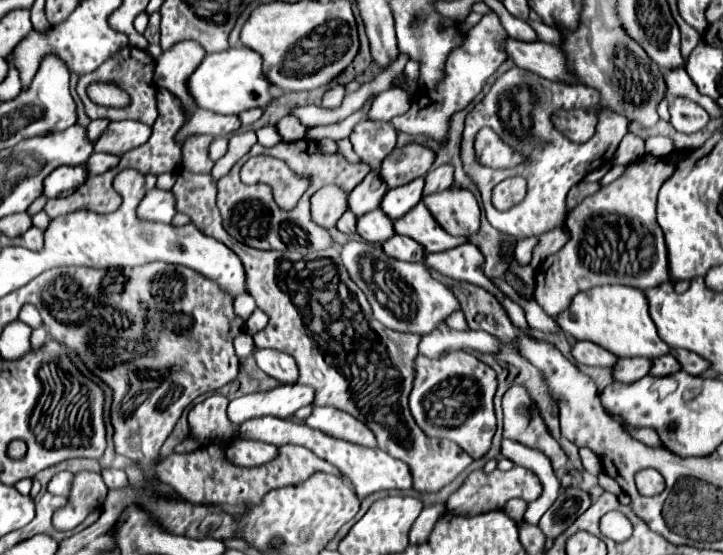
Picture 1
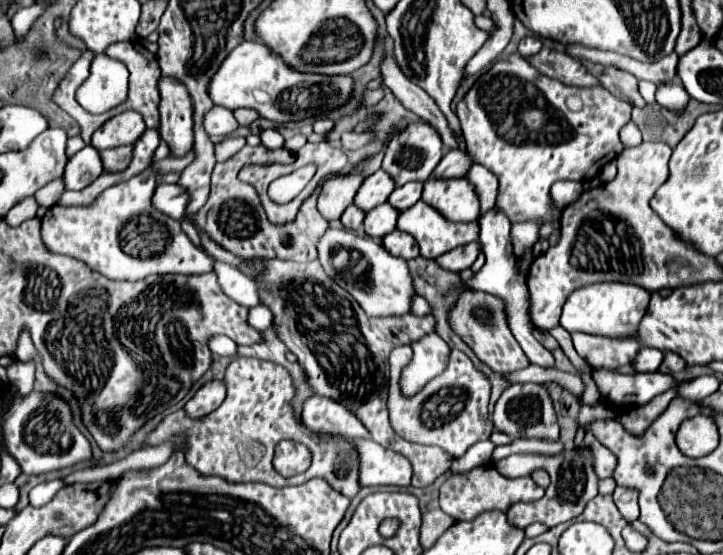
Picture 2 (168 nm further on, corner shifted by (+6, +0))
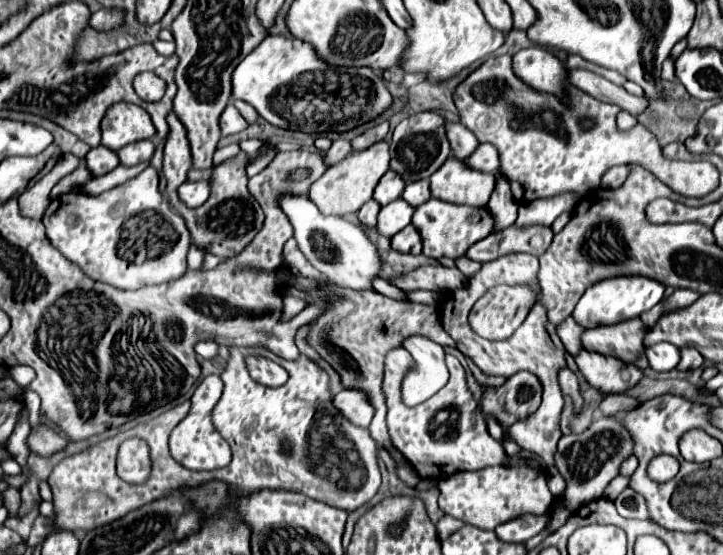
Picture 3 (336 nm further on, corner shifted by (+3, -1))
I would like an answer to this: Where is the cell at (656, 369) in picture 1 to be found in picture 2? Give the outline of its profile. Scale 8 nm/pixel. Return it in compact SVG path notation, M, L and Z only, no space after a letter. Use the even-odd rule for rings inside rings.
M664 352L664 360L660 364L660 372L662 374L676 374L676 372L682 372L686 368L686 362L682 362L682 358L674 352Z

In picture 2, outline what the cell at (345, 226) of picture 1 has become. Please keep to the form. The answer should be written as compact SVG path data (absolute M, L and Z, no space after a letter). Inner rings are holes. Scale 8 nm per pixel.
M348 206L348 208L344 210L344 214L342 214L340 220L342 220L344 228L348 228L348 230L358 230L360 224L362 224L362 220L364 220L364 212L358 210L356 206Z

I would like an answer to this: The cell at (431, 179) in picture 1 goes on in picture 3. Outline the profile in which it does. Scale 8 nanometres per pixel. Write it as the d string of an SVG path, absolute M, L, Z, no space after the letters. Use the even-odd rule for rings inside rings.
M481 143L477 147L477 151L469 159L465 159L465 163L473 169L479 169L485 173L495 173L495 171L499 171L499 151L491 143Z

